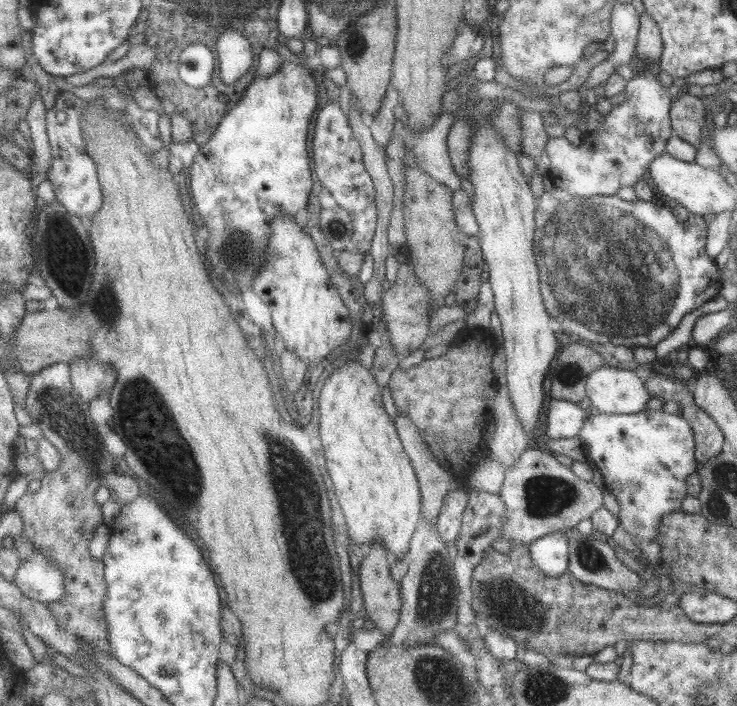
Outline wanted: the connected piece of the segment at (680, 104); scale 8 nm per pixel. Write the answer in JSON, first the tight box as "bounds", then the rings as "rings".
{"bounds":[668,91,705,148],"rings":[[[682,91],[670,102],[668,110],[672,132],[695,148],[698,146],[701,126],[705,124],[705,108],[701,102],[702,98]]]}

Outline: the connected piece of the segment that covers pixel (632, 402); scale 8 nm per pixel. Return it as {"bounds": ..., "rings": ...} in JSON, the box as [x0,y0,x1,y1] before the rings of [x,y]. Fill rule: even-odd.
{"bounds":[585,364,651,415],"rings":[[[606,364],[587,375],[585,394],[590,407],[612,415],[643,411],[645,403],[651,397],[643,382],[632,371]]]}

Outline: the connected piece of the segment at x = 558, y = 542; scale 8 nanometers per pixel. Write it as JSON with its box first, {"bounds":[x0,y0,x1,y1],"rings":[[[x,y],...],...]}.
{"bounds":[528,531,568,576],"rings":[[[553,531],[540,536],[528,544],[532,563],[545,576],[559,576],[567,573],[568,550],[566,536]]]}

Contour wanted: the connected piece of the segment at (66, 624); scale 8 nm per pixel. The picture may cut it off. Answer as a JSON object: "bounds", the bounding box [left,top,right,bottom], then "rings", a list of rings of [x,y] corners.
{"bounds":[16,363,115,654],"rings":[[[69,363],[55,364],[32,375],[30,391],[26,401],[25,410],[33,423],[37,424],[46,440],[51,441],[59,451],[62,458],[61,466],[57,470],[48,471],[41,479],[41,487],[35,492],[25,492],[16,502],[16,511],[23,520],[23,534],[29,546],[45,552],[48,560],[56,562],[62,568],[66,577],[66,595],[56,603],[49,603],[48,609],[57,617],[61,630],[76,634],[84,644],[105,654],[114,654],[109,638],[109,623],[106,617],[106,600],[108,599],[108,582],[106,579],[106,564],[91,552],[91,543],[100,526],[106,524],[102,506],[97,504],[95,494],[102,485],[104,476],[109,470],[115,470],[113,456],[105,450],[103,440],[99,440],[97,430],[93,428],[87,411],[87,404],[82,396],[76,392],[71,366]]]}

